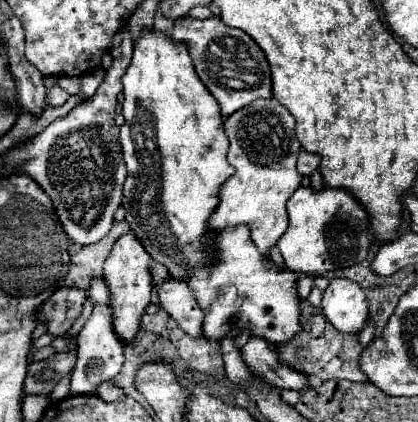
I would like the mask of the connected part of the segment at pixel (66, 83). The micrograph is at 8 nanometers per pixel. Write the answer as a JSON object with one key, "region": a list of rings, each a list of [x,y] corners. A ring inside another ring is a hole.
{"region":[[[60,77],[60,79],[58,79],[58,85],[60,85],[64,91],[68,91],[70,95],[74,95],[74,93],[80,91],[80,77]]]}

